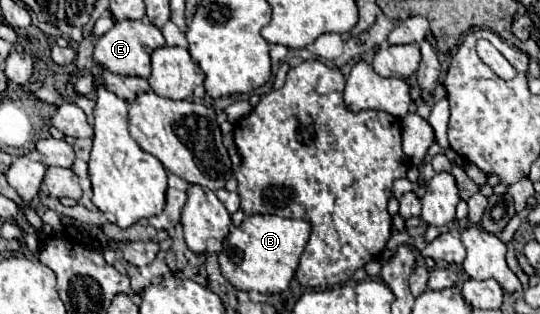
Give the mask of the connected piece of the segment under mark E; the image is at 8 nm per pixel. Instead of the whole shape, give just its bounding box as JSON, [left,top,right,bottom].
[93,19,165,79]

